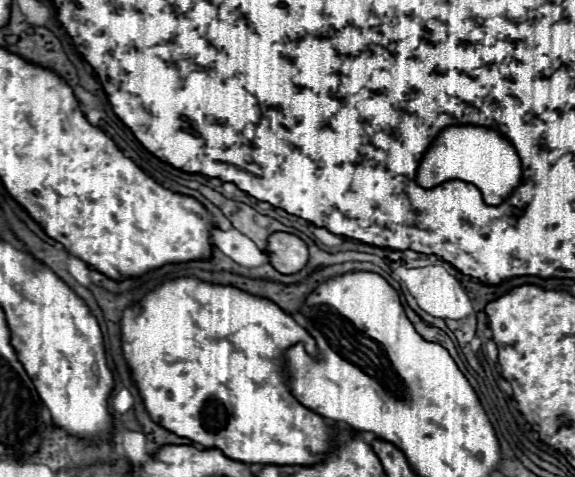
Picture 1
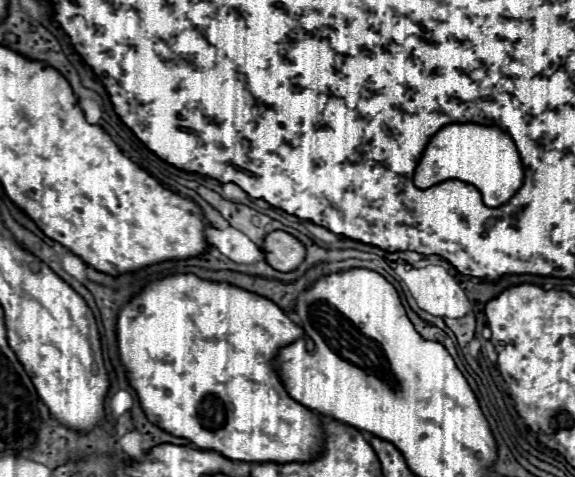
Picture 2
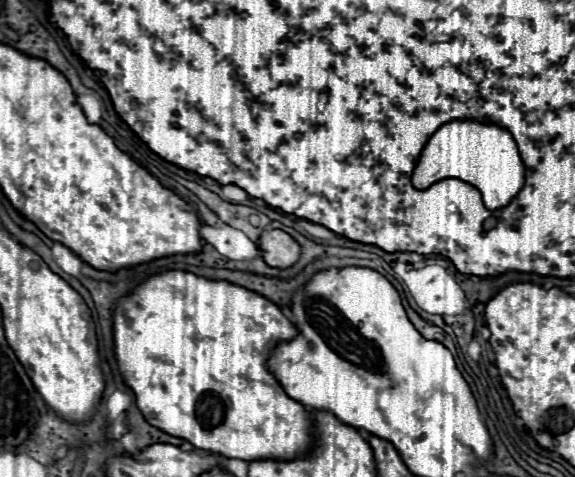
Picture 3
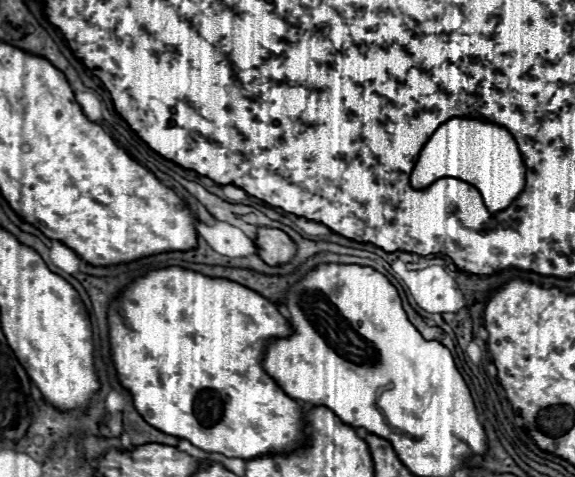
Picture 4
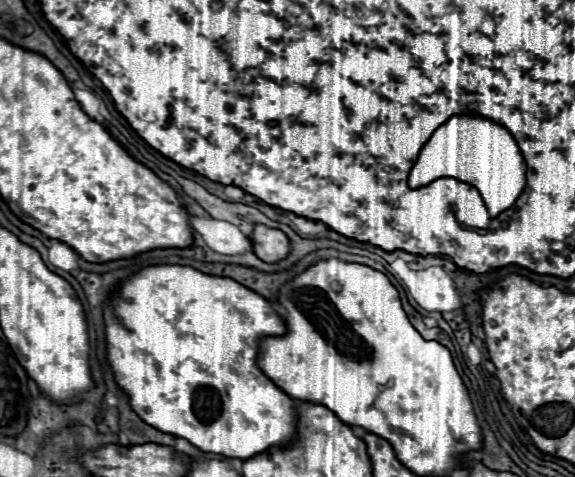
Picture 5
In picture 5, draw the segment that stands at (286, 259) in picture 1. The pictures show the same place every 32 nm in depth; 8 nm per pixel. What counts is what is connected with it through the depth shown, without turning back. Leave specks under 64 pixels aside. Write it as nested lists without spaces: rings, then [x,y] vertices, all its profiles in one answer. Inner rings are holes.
[[[256,224],[254,226],[254,236],[252,236],[252,246],[254,246],[254,254],[268,262],[280,262],[284,258],[288,258],[288,254],[292,252],[290,240],[282,230],[276,228],[268,228],[264,224]]]

